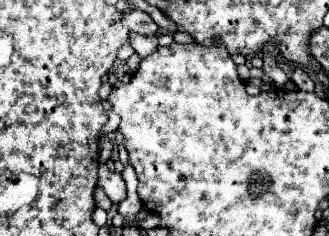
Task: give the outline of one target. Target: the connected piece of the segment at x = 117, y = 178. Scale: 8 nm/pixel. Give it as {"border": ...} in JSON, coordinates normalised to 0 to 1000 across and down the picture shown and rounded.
{"border":[[[325,695],[301,703],[301,788],[319,805],[319,822],[337,839],[337,856],[368,856],[380,839],[380,771],[368,737],[337,729]]]}

